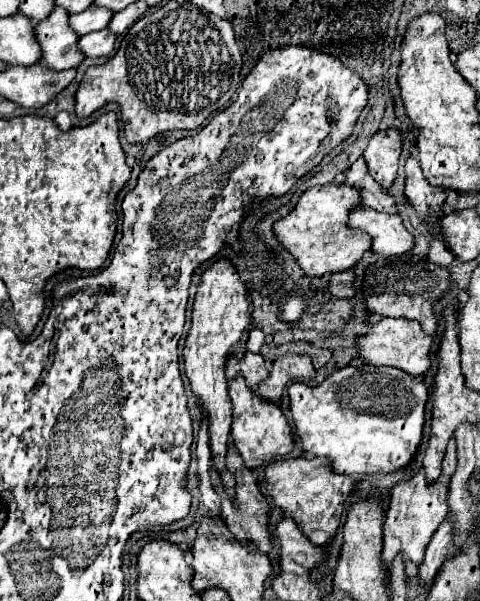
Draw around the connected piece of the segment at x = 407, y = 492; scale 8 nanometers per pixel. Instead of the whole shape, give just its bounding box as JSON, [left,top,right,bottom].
[383,439,457,569]

